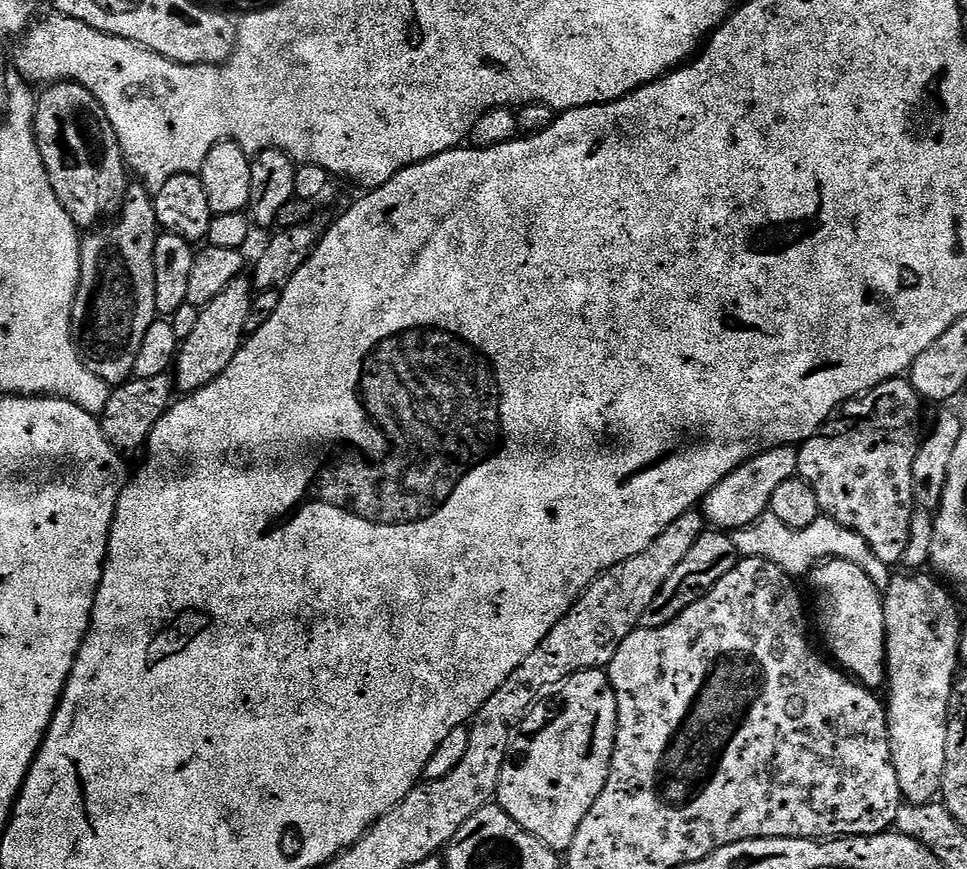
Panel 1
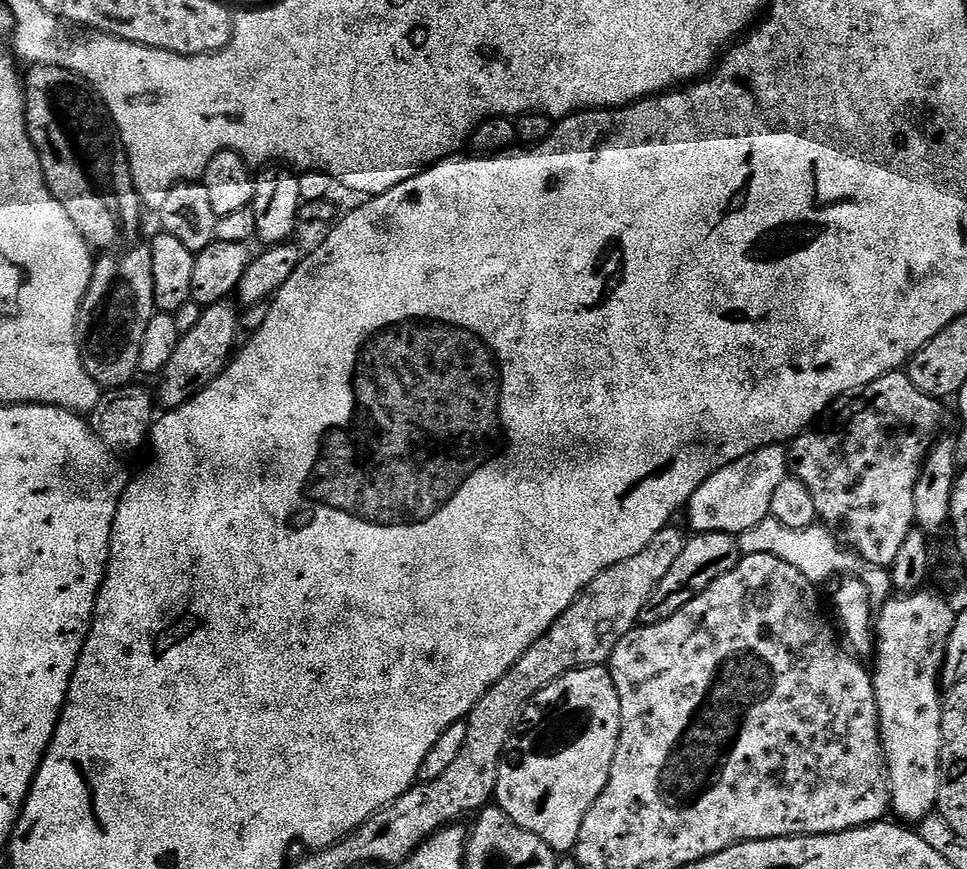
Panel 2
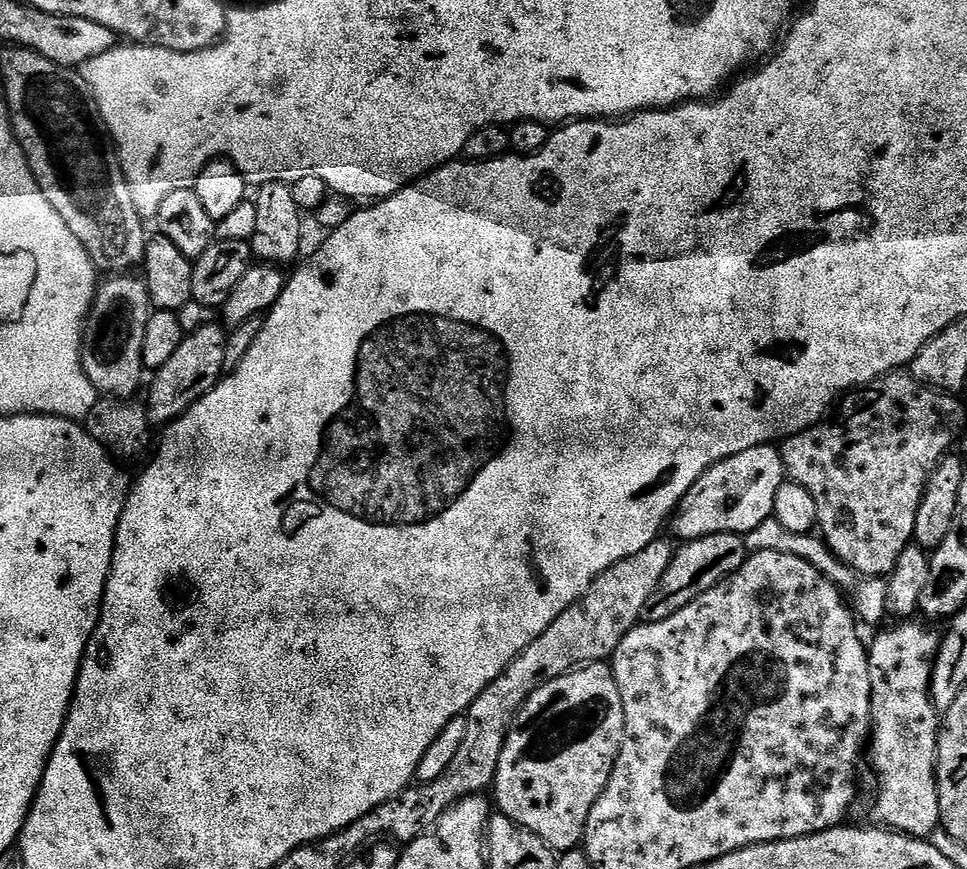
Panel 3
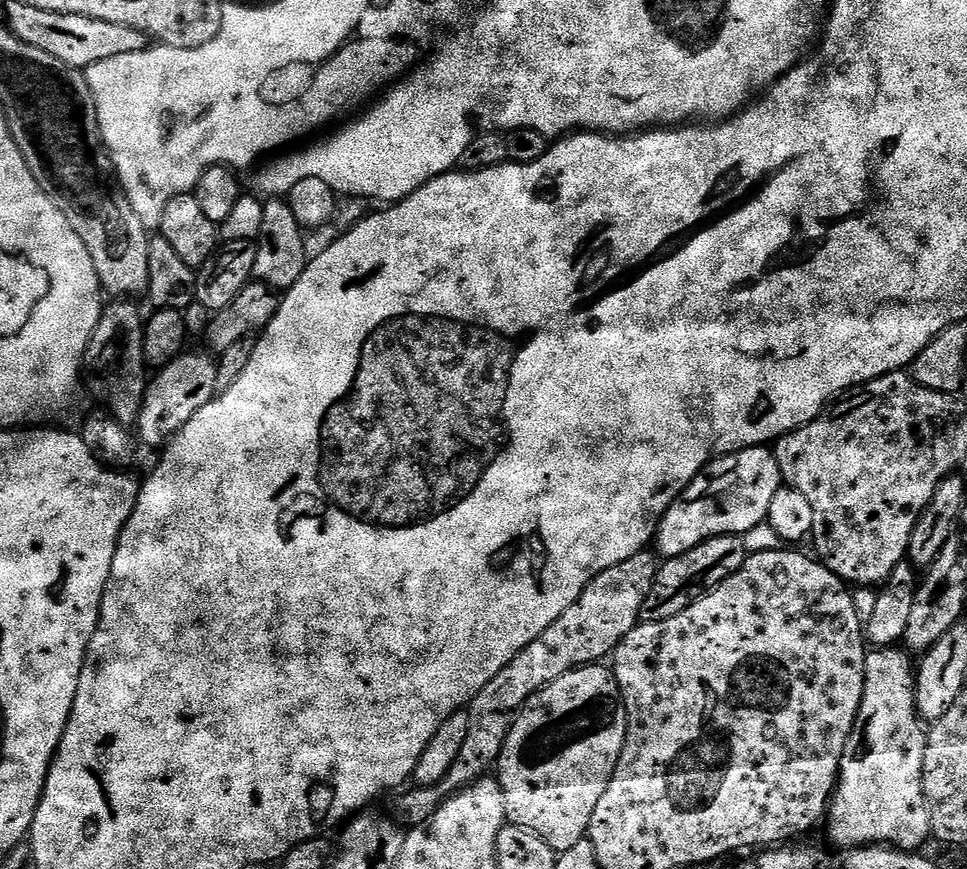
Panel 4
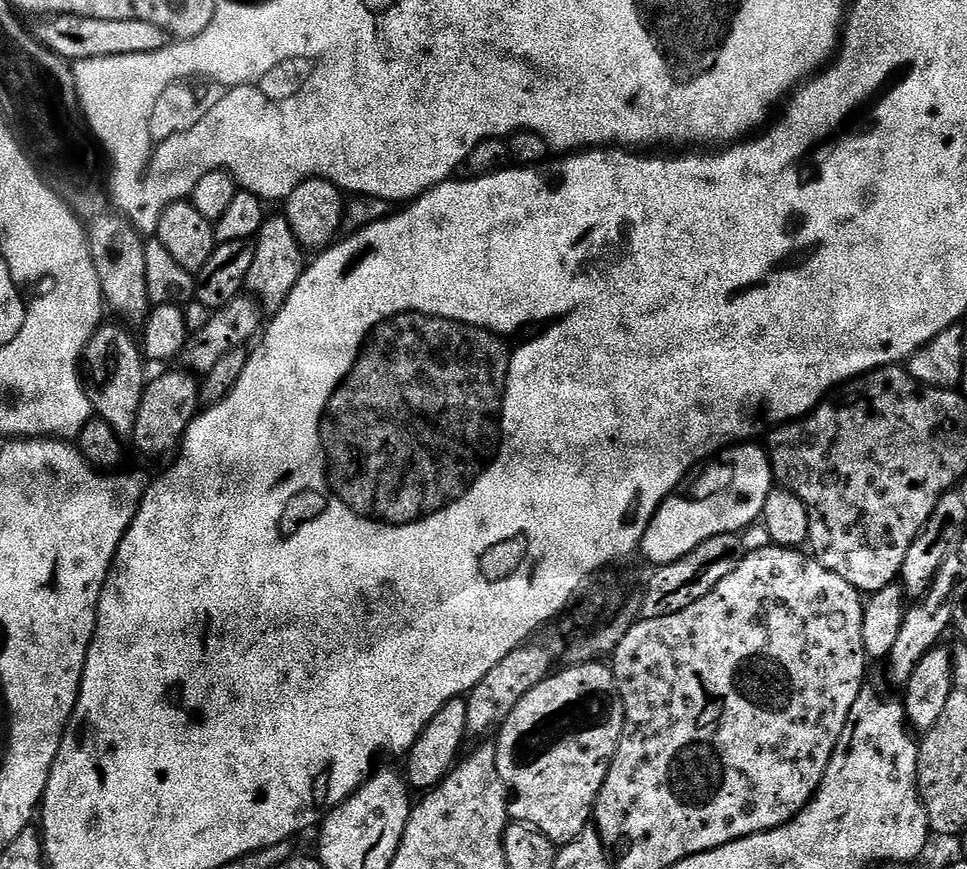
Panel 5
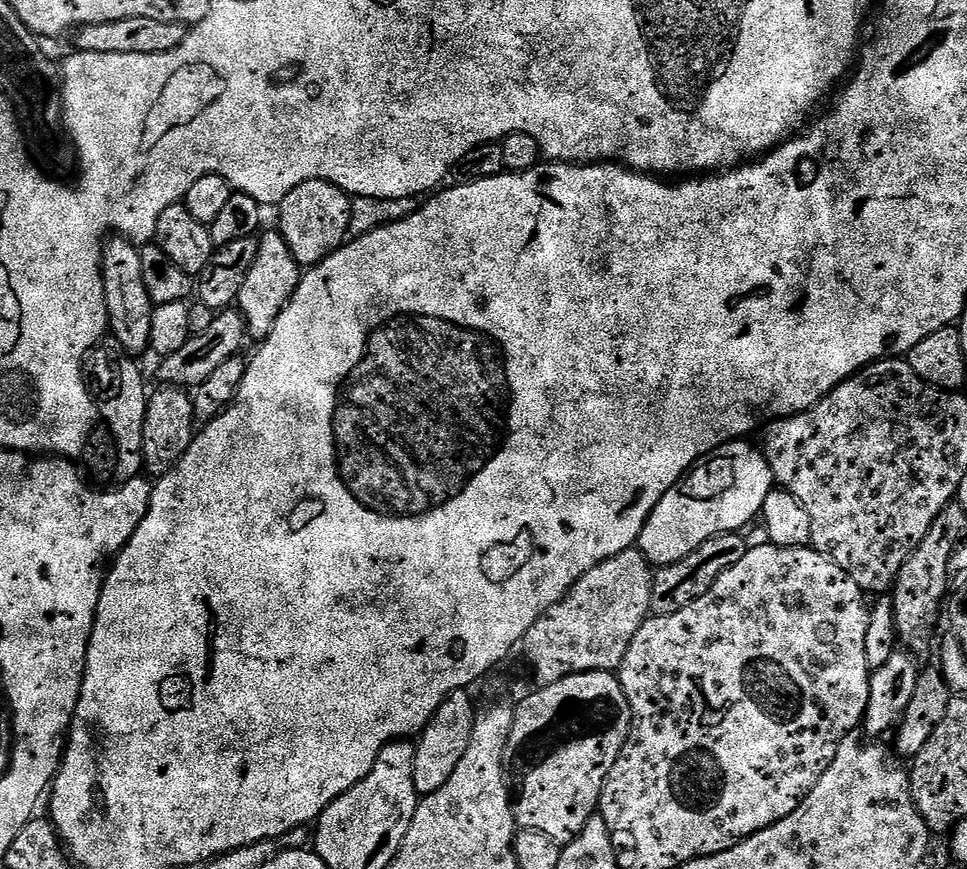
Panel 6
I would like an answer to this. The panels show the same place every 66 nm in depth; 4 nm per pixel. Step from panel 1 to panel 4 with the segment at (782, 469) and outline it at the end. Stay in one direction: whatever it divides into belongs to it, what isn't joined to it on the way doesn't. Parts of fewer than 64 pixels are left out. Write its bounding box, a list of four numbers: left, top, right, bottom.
[654,447,782,557]

